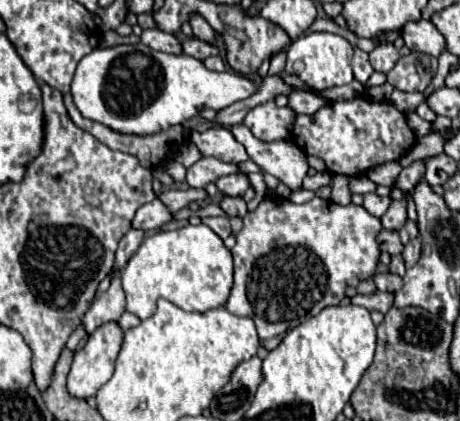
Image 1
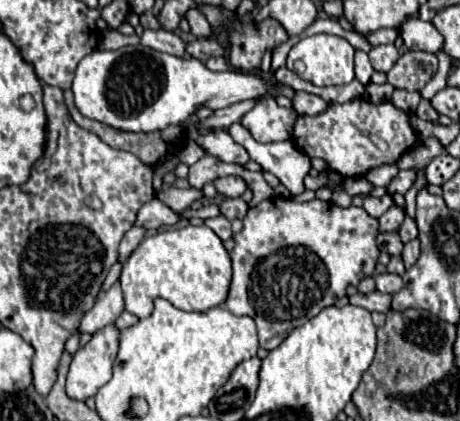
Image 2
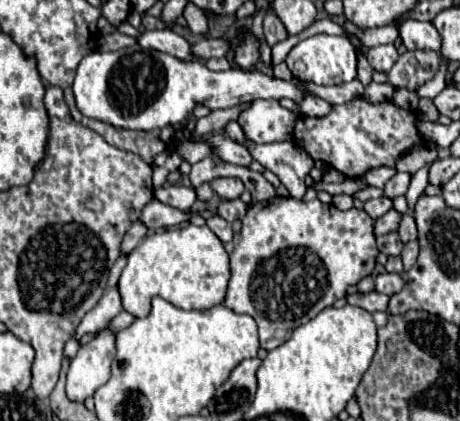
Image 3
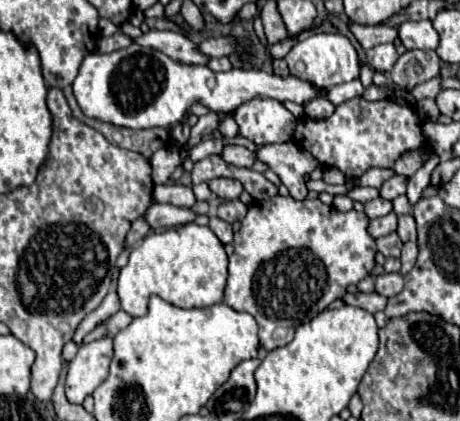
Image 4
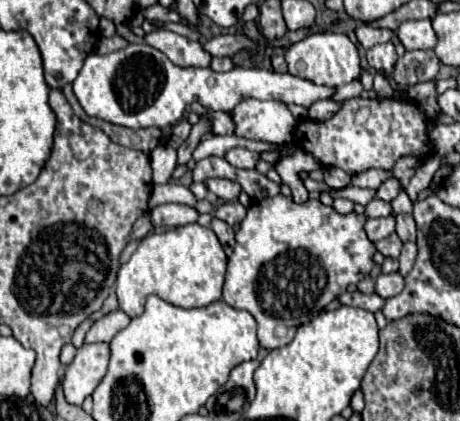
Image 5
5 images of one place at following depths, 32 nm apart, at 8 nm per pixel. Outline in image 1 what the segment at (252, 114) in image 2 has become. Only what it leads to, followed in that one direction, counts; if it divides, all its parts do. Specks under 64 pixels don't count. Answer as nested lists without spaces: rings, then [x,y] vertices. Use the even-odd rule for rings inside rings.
[[[274,100],[266,102],[266,104],[260,104],[256,108],[252,108],[246,118],[244,118],[244,124],[252,130],[252,134],[264,142],[270,142],[270,140],[284,140],[290,136],[292,132],[292,124],[294,124],[294,118],[296,114],[284,106],[284,108],[278,108],[274,104]]]

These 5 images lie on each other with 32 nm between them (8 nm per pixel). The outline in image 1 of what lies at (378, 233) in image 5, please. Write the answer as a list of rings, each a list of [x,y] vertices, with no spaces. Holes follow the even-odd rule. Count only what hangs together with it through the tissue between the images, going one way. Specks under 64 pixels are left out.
[[[406,194],[402,196],[402,200],[392,200],[390,210],[380,218],[382,226],[388,230],[400,230],[404,226],[404,220],[408,218],[406,214]]]

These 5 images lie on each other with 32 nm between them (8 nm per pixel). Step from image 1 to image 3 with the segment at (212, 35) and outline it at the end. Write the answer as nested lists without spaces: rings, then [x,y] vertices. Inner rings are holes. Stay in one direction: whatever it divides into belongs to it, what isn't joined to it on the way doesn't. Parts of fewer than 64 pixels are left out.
[[[192,2],[184,10],[184,18],[186,18],[186,22],[194,34],[204,36],[208,32],[208,20],[206,20],[204,12],[200,8],[196,8]]]

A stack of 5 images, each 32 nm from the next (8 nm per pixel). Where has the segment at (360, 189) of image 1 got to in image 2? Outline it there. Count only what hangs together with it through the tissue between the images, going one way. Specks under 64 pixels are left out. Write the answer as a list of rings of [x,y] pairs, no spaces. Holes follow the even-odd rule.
[[[358,176],[358,178],[346,178],[346,190],[354,196],[354,194],[368,194],[374,186],[364,178],[364,176]]]

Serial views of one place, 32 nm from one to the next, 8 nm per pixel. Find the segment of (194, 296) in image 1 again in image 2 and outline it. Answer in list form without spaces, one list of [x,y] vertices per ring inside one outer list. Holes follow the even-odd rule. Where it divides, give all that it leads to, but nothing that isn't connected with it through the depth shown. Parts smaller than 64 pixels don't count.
[[[184,226],[146,236],[122,268],[120,284],[126,310],[138,318],[154,312],[154,298],[166,298],[186,312],[206,312],[226,302],[232,282],[232,262],[222,240],[208,226]]]

